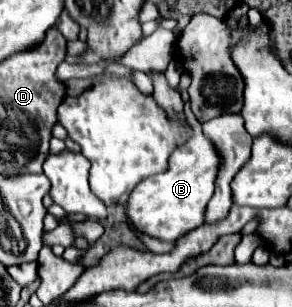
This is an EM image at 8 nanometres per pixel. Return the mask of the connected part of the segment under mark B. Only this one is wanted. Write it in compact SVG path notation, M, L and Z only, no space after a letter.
M190 102L184 103L184 113L191 128L194 128L192 136L190 136L190 142L186 142L184 146L178 146L172 156L170 156L170 168L162 174L154 174L152 178L144 178L130 194L128 202L126 202L126 216L128 216L128 222L142 234L146 236L152 236L152 238L158 238L162 242L176 242L178 238L182 238L182 234L188 234L190 230L198 228L204 220L204 208L208 204L208 200L212 198L214 194L214 178L216 178L216 172L218 172L218 164L220 164L220 158L216 154L216 148L212 146L212 142L202 134L202 128L200 128L200 122L196 122L194 114L190 107Z

